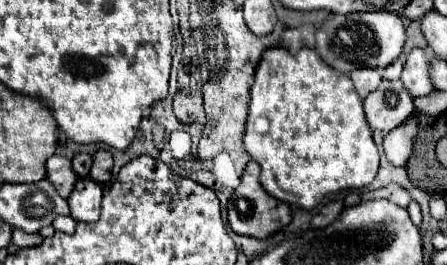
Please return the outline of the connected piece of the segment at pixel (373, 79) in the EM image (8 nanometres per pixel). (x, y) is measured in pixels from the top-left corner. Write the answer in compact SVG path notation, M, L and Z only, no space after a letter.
M359 69L359 71L351 71L351 79L355 89L359 91L361 97L367 97L371 91L375 91L375 87L379 87L381 83L381 75L375 69Z

